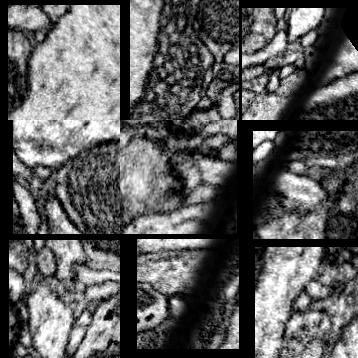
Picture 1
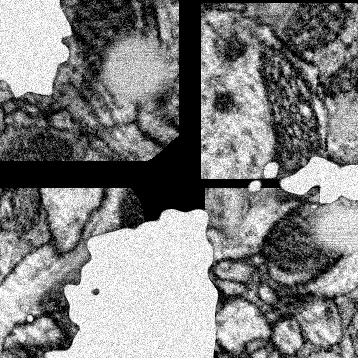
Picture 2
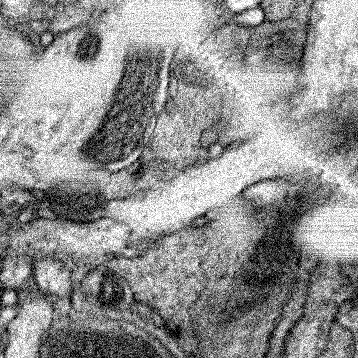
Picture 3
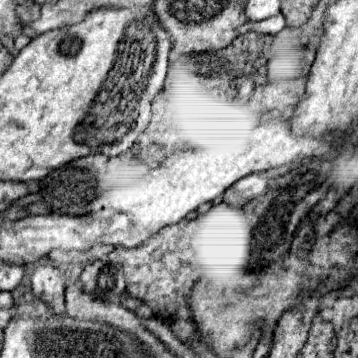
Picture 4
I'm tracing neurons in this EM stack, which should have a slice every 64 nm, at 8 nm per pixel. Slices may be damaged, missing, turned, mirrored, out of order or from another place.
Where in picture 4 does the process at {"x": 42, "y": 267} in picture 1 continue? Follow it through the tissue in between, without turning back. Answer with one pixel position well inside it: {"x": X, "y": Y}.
{"x": 6, "y": 280}

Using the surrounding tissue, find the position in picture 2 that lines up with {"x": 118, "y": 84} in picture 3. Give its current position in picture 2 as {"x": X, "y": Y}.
{"x": 271, "y": 121}

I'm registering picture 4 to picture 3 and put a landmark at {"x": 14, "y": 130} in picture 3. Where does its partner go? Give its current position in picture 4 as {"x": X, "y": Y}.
{"x": 4, "y": 108}

